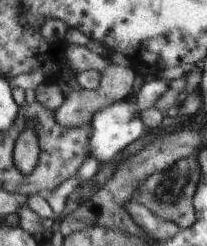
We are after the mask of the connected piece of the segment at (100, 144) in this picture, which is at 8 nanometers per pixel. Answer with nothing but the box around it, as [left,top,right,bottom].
[89,78,168,162]

